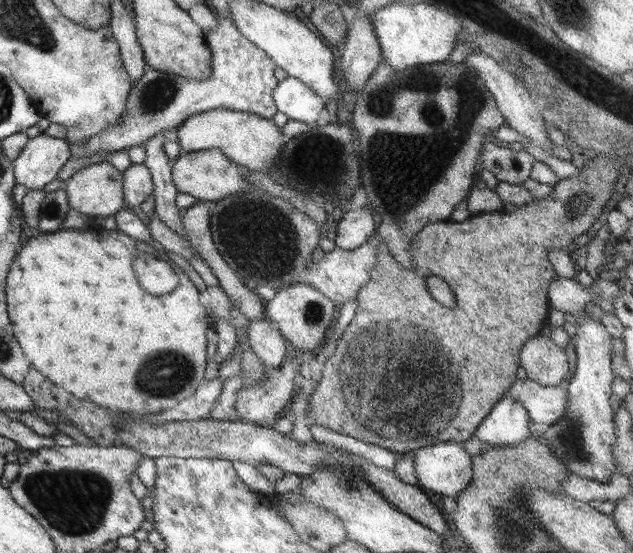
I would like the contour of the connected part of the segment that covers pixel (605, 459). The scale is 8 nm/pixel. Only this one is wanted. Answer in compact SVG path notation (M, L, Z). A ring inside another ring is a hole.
M585 311L575 316L580 316L575 323L576 333L573 339L578 361L574 377L565 383L567 411L541 437L555 457L567 466L567 471L598 483L607 483L617 471L617 463L611 451L616 439L612 407L614 397L611 394L611 385L616 377L611 366L612 337L601 321L588 317Z

